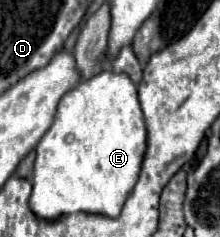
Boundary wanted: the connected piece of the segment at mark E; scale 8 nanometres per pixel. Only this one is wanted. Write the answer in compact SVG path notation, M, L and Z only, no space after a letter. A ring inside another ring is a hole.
M105 68L101 74L89 80L81 80L61 98L51 128L45 132L35 148L37 158L33 170L33 192L29 198L31 210L39 218L55 218L59 214L71 212L107 214L115 218L121 212L131 188L135 186L135 180L139 178L143 154L147 148L145 138L147 132L137 98L137 86L129 80L127 74L115 74Z

